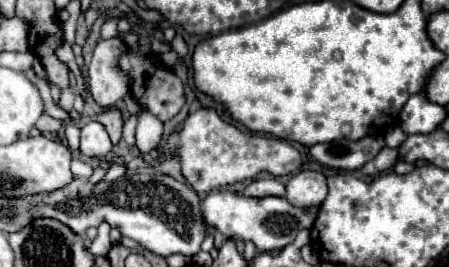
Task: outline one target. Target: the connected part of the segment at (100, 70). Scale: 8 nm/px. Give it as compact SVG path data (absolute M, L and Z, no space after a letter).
M111 37L101 39L93 51L89 63L89 91L99 107L115 105L131 89L131 77L119 67L119 57L125 49L119 37Z

